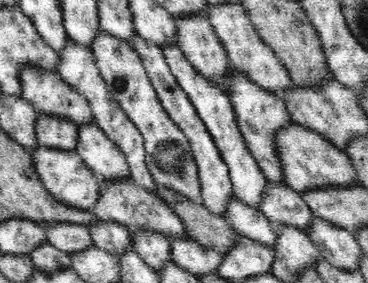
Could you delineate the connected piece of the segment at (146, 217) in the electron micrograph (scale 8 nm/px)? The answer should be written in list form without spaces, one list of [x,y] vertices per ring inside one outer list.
[[[120,178],[119,180],[101,180],[100,181],[100,197],[93,205],[90,211],[99,219],[114,220],[118,224],[122,224],[133,232],[144,228],[144,230],[152,230],[164,236],[180,237],[186,236],[185,227],[180,216],[174,213],[174,210],[154,193],[146,188],[136,185],[136,182],[130,178]]]

